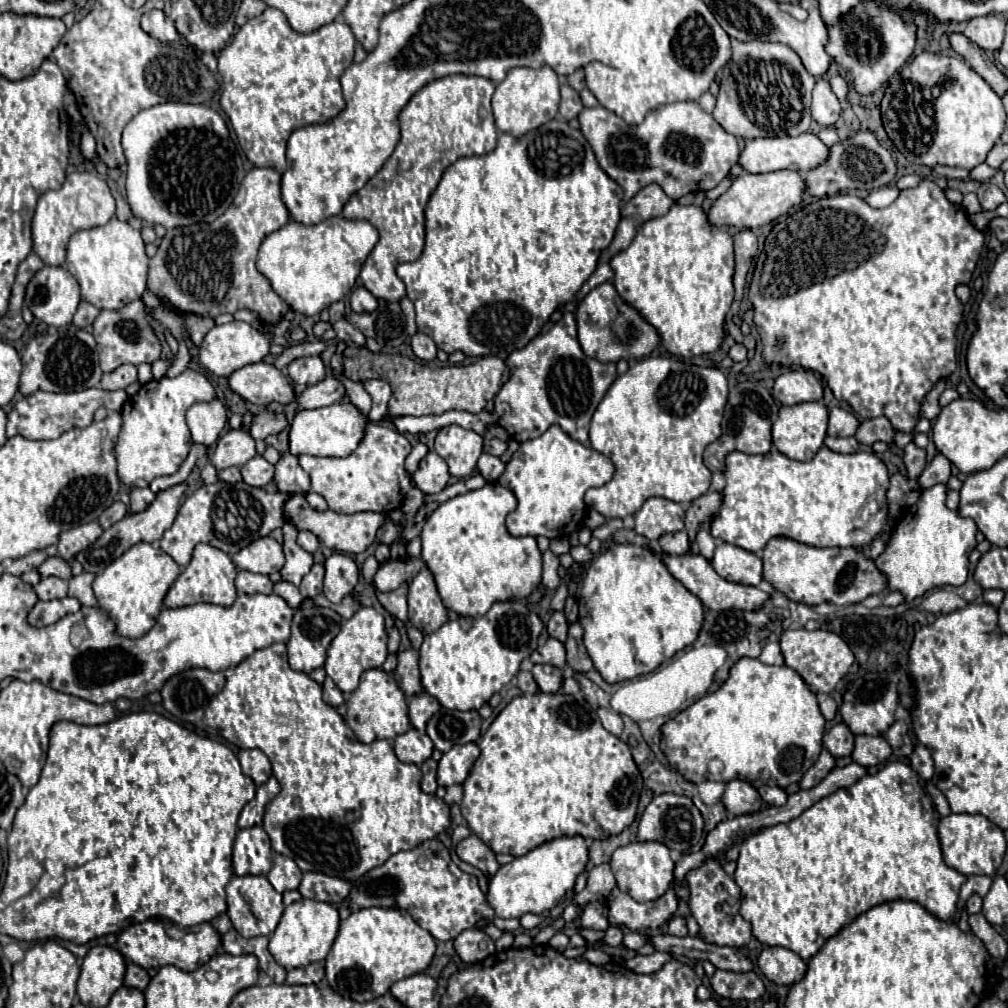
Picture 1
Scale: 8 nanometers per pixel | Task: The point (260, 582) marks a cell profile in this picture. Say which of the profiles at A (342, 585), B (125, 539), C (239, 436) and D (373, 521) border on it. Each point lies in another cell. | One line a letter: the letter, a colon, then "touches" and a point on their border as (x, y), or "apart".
A: apart
B: apart
C: apart
D: apart

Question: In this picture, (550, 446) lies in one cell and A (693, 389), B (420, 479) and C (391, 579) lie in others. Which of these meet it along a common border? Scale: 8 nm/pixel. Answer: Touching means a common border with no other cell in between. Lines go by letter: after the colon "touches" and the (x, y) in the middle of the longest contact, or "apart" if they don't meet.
A: touches (607, 481)
B: apart
C: apart

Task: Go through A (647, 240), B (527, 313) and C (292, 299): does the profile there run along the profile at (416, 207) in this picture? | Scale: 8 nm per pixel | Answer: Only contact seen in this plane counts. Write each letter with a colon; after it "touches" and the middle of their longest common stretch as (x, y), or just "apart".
A: apart
B: touches (426, 206)
C: touches (376, 242)

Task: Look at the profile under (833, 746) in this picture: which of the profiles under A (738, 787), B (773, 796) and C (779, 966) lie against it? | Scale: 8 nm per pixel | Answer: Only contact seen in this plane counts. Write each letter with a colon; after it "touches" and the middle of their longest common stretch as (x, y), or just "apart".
A: apart
B: apart
C: apart

